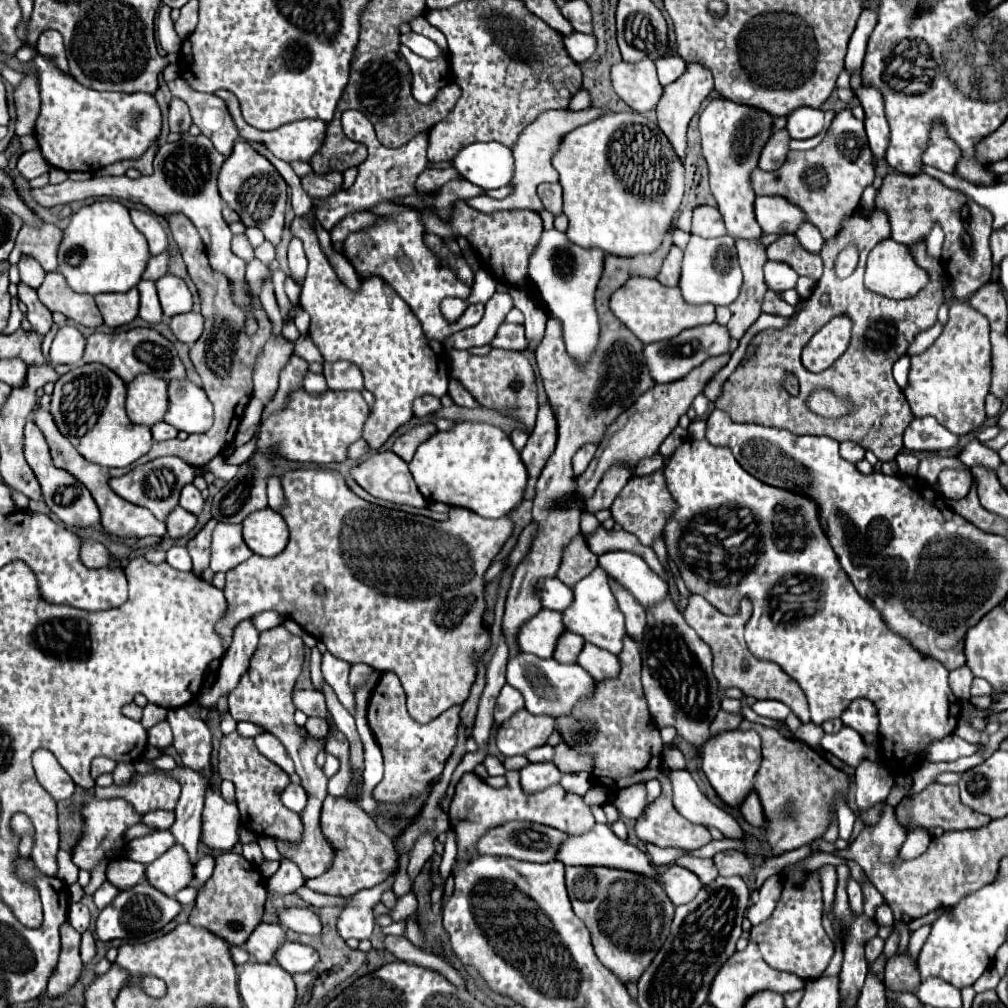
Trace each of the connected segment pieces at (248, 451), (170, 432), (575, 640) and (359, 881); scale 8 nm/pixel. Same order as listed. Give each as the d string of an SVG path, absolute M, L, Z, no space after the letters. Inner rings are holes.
M259 430L255 432L255 436L253 436L247 444L235 448L235 454L233 454L227 462L229 462L229 464L243 464L243 462L245 462L245 460L255 452L255 448L257 448L257 444L255 444L255 442L257 442L257 434L259 434Z
M157 422L151 428L151 432L153 432L153 440L171 440L177 436L177 428L169 426L167 422Z
M563 632L563 636L559 638L557 642L557 648L555 648L555 654L553 658L561 664L575 664L577 662L577 656L581 654L585 646L585 640L577 634L571 634L571 632Z
M327 796L321 810L321 830L335 848L335 862L329 872L307 882L307 888L333 894L333 896L355 896L363 888L371 888L387 878L397 868L393 842L377 828L375 820L363 812L363 808L347 796Z

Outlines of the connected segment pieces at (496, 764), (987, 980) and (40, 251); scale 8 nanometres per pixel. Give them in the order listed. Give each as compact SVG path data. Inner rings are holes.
M487 756L487 758L483 760L483 764L485 764L485 768L487 768L489 776L497 776L497 774L505 774L505 768L503 768L501 760L499 760L499 758L495 758L495 756Z
M991 966L989 970L985 970L985 974L981 974L981 978L973 984L975 992L983 992L983 990L989 990L989 988L995 988L999 982L999 974L995 970L995 966Z
M41 224L41 226L23 226L17 234L17 242L13 252L9 254L11 264L19 262L23 254L33 256L45 272L57 270L57 250L61 244L63 230L55 224Z

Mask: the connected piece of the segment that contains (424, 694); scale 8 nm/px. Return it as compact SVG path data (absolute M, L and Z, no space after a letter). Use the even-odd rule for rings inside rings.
M303 468L303 470L293 470L283 474L281 478L283 482L283 490L287 496L287 504L281 510L281 516L285 518L287 526L289 526L289 544L287 548L273 556L273 558L261 558L261 556L251 556L249 560L245 560L245 564L233 568L227 572L227 584L225 584L225 598L229 602L229 610L225 614L225 618L215 626L219 634L229 636L233 632L233 628L257 614L257 612L265 612L265 610L275 610L285 618L291 618L293 622L297 622L305 632L309 632L311 636L319 638L327 650L341 658L347 660L351 664L355 662L365 662L377 670L393 670L407 694L407 710L409 714L417 720L417 722L431 722L433 718L437 718L441 712L445 712L447 708L451 708L453 704L463 704L469 696L469 688L475 680L475 672L477 672L477 662L479 656L491 646L491 638L483 626L483 610L485 610L485 600L483 600L483 574L489 568L491 560L495 558L495 554L499 552L499 548L503 546L503 542L509 538L513 524L511 520L505 518L497 518L497 520L489 520L489 518L481 518L479 514L473 514L471 510L461 510L461 508L451 508L449 518L443 522L425 518L425 516L413 516L401 510L389 510L389 508L381 508L375 504L367 504L363 498L359 498L357 494L351 492L351 488L345 482L345 476L335 472L335 470L327 470L327 468ZM315 584L323 584L323 594L315 592Z

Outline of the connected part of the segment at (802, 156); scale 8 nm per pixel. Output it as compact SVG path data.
M841 110L833 118L823 142L813 150L793 150L791 162L785 162L779 170L765 172L757 168L751 174L757 196L777 194L801 206L807 214L807 222L813 222L825 240L837 234L841 222L857 208L863 188L867 188L873 178L873 156L867 144L865 126L863 120L857 120L851 114L851 110Z

